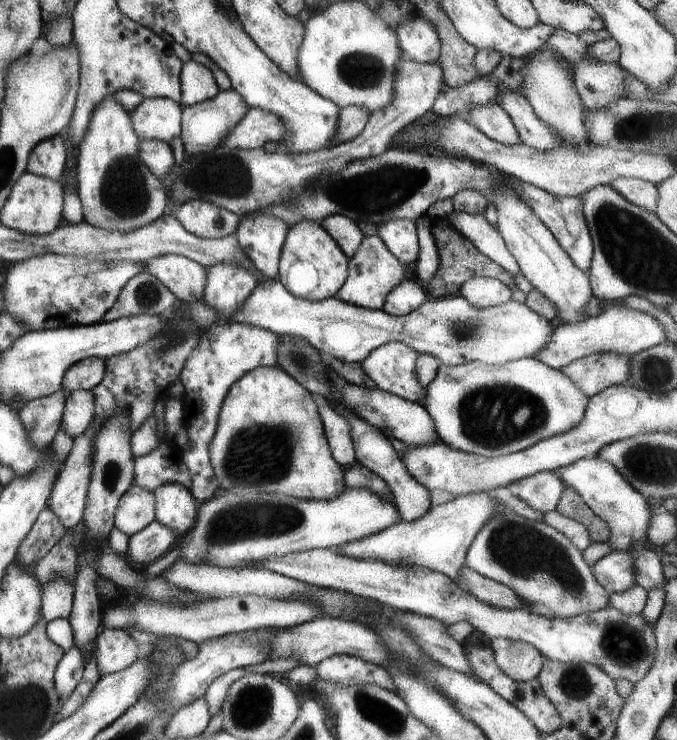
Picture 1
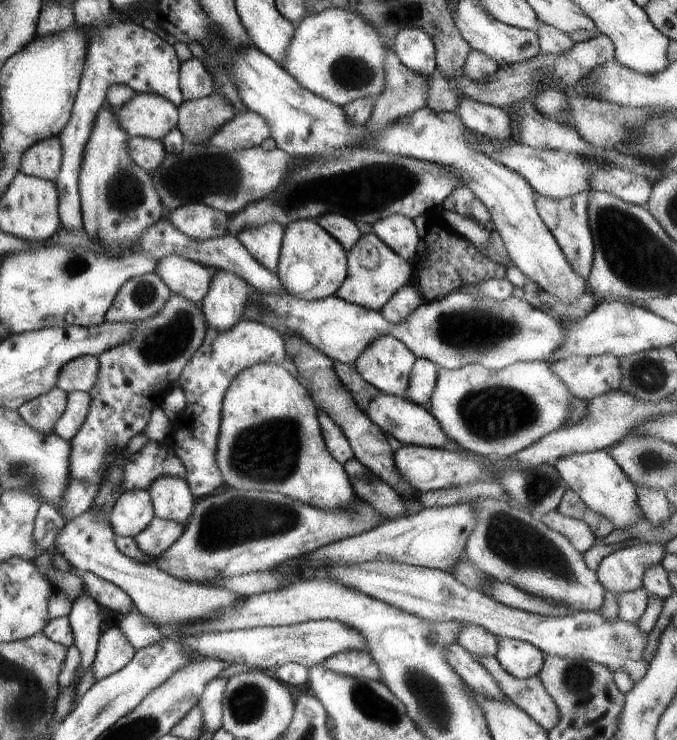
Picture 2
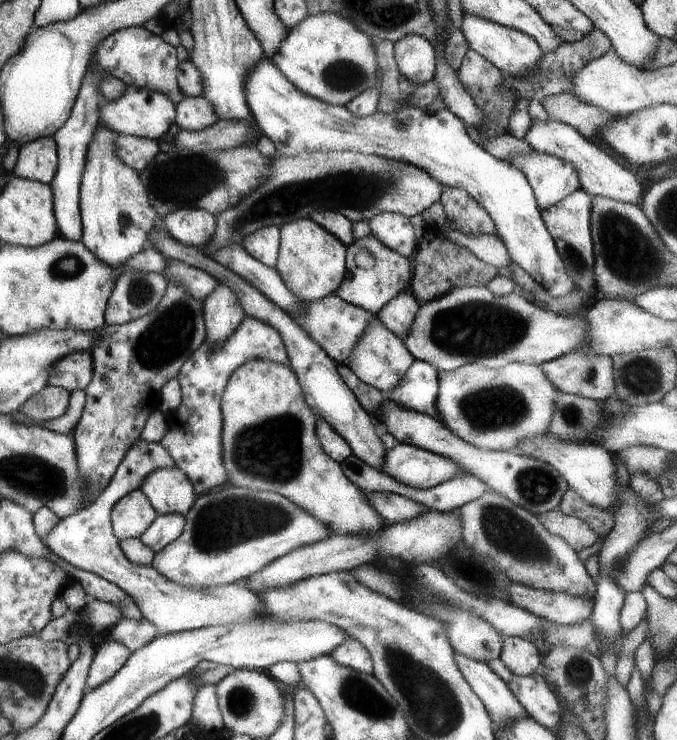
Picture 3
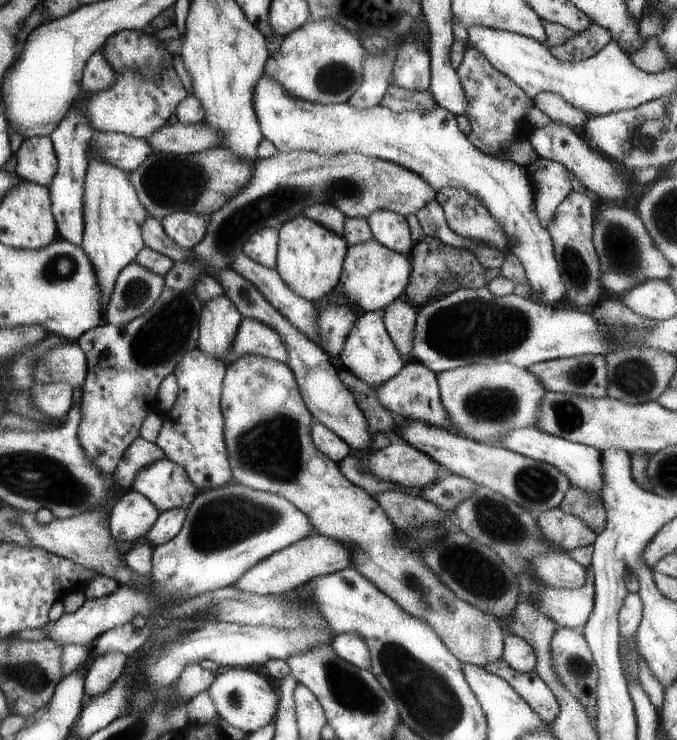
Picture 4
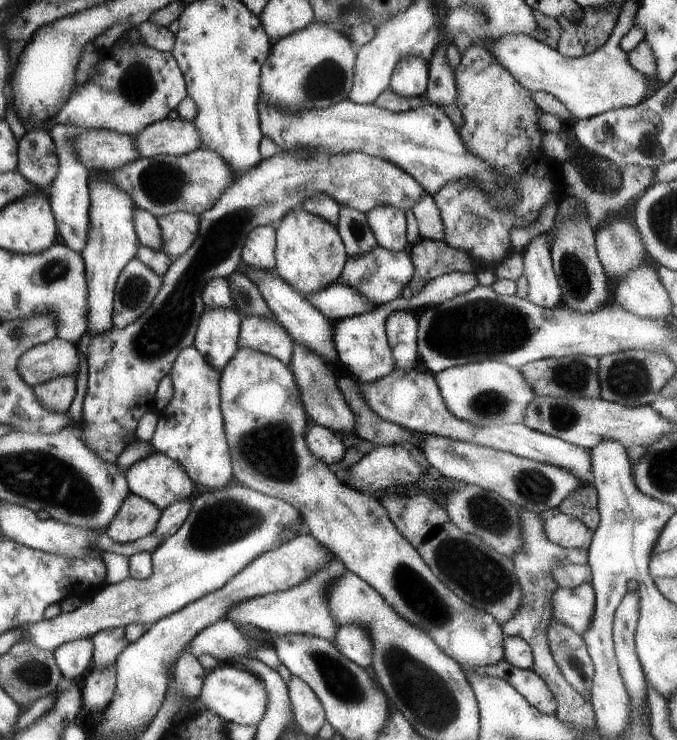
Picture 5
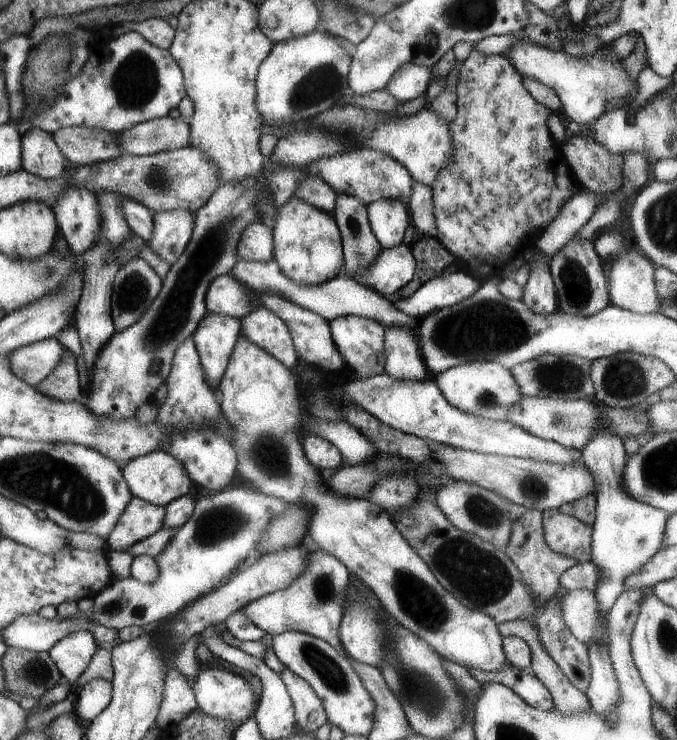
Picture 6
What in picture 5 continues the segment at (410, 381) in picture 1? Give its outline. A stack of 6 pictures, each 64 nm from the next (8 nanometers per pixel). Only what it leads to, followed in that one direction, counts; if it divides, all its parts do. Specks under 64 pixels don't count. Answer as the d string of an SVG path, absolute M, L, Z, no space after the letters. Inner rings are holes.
M462 272L444 274L438 276L435 280L431 280L431 282L427 282L409 300L405 297L397 297L391 302L373 308L371 312L339 319L335 322L335 330L332 332L338 366L359 383L373 382L373 380L379 380L379 378L391 374L393 372L393 358L391 358L391 350L384 332L386 316L389 316L393 310L405 310L405 312L417 315L423 309L441 304L445 300L451 300L453 296L459 296L459 294L471 290L477 284L475 274L463 274Z

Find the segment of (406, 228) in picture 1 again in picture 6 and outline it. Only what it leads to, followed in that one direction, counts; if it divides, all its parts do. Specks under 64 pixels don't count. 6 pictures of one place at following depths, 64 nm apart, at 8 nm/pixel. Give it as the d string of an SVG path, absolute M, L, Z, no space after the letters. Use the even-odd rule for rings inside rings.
M375 200L366 206L367 220L371 232L375 235L379 246L393 248L401 244L403 232L409 224L408 205L401 200Z

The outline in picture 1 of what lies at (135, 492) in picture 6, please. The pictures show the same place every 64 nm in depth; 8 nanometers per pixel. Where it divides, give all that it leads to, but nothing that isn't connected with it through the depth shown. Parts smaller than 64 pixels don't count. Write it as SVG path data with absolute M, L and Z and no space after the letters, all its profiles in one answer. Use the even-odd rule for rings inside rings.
M161 484L152 494L155 502L154 519L175 532L177 538L195 524L198 503L185 486Z

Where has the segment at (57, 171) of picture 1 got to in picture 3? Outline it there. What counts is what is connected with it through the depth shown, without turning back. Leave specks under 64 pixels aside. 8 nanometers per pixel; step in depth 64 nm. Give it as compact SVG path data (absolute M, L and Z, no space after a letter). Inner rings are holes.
M52 136L26 142L20 149L9 146L3 168L10 175L50 184L57 168L57 148Z

